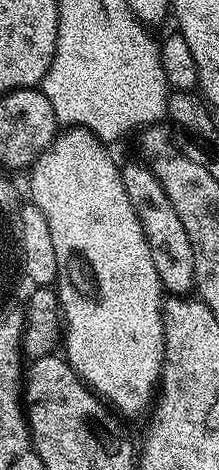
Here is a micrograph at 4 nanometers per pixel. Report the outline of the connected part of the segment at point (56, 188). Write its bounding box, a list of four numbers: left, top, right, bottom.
[28,127,166,416]

